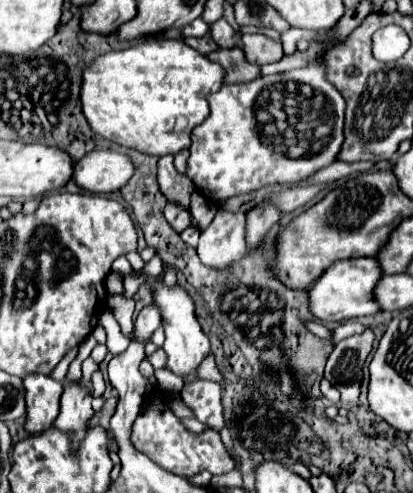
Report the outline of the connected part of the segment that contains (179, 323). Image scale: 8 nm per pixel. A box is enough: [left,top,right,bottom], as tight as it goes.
[122,273,210,383]

